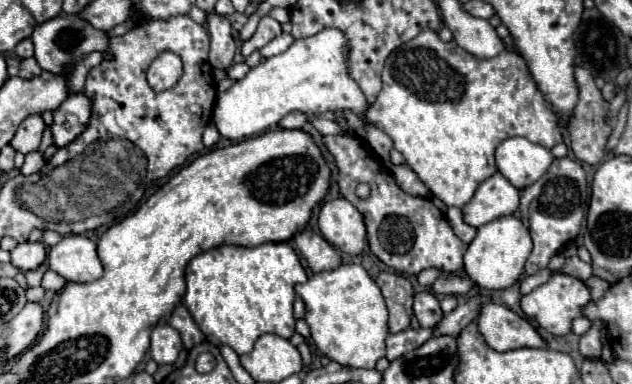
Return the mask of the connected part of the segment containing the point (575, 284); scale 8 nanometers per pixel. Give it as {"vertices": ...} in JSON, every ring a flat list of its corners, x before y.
{"vertices":[[558,272,558,274,552,274,552,278,546,284,542,284,536,290,532,290,530,294,522,296,520,306,522,306,524,314,528,318,536,320,546,332,556,334,556,336,564,336,564,334,572,332,572,320,584,316,582,308,588,302,590,302,590,290,588,290,588,286,582,280,574,278,574,276]]}

